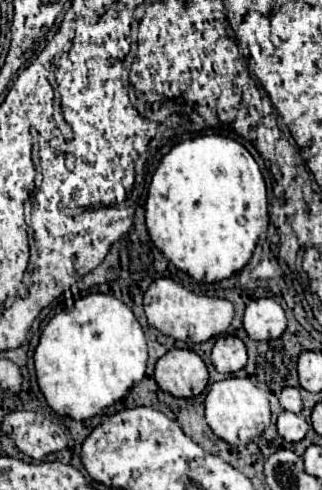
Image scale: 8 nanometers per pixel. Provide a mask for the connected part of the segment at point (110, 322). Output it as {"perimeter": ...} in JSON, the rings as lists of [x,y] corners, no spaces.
{"perimeter":[[[92,293],[76,301],[72,311],[62,311],[50,319],[44,327],[40,341],[34,349],[34,367],[36,367],[36,381],[46,397],[48,405],[62,417],[70,417],[76,421],[90,419],[100,415],[106,407],[120,401],[126,391],[138,385],[146,371],[146,339],[140,323],[136,321],[130,307],[118,301],[112,295]]]}

